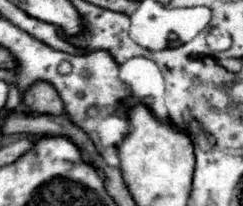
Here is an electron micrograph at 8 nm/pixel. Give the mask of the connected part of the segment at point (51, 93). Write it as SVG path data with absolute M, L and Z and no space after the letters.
M36 82L24 94L24 106L28 106L34 114L64 114L62 100L58 92L48 82Z

